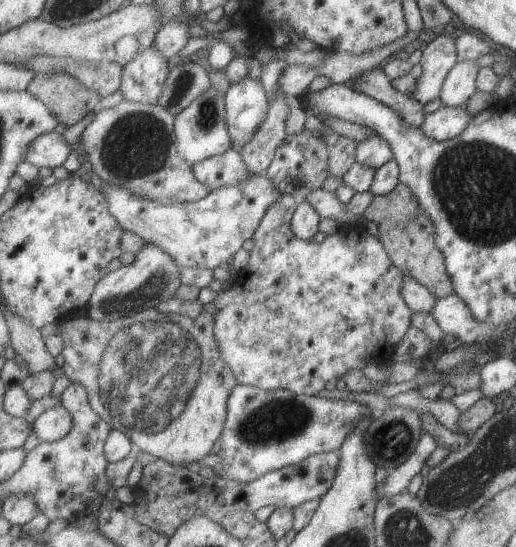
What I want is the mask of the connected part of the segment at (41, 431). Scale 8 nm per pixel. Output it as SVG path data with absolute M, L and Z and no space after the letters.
M63 404L44 412L34 422L34 432L39 441L58 441L64 439L74 427L72 412Z

